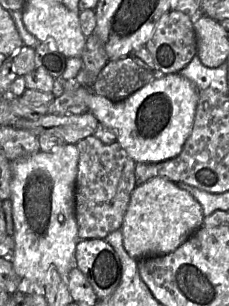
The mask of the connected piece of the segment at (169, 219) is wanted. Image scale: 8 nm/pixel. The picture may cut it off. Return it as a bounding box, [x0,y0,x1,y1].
[121,177,203,260]

